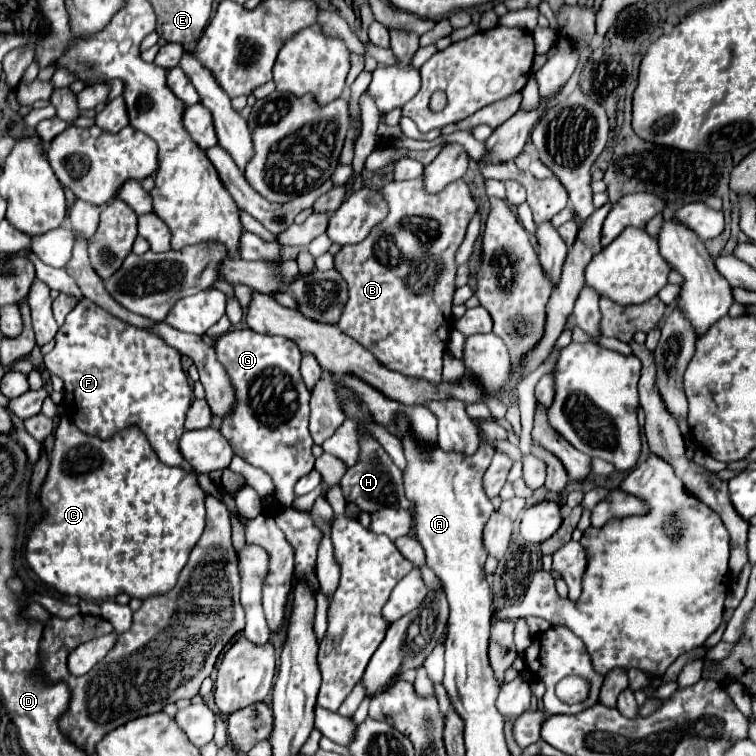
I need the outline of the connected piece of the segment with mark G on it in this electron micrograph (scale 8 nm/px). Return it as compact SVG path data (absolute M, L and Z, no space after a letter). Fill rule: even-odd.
M232 329L224 333L216 343L216 357L224 365L230 383L234 387L234 405L230 413L224 417L220 425L222 437L230 443L232 451L240 455L254 467L264 469L274 479L274 497L284 505L290 507L294 501L294 485L300 477L308 475L314 469L314 455L312 455L312 437L308 433L308 415L310 415L310 391L306 389L302 375L300 375L300 349L294 341L286 337L266 337L252 329Z

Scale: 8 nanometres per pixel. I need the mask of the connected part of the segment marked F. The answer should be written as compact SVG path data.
M82 299L66 317L66 323L58 329L56 347L44 355L44 366L50 373L62 377L64 411L74 417L70 421L80 427L80 431L108 439L114 433L136 425L146 435L162 463L186 467L186 461L182 461L182 453L178 451L178 439L184 433L186 407L194 397L188 375L182 371L180 353L174 351L174 347L166 347L166 343L162 343L162 339L158 339L154 333L146 333L130 323L124 323L112 317L108 311L102 311L96 303Z

